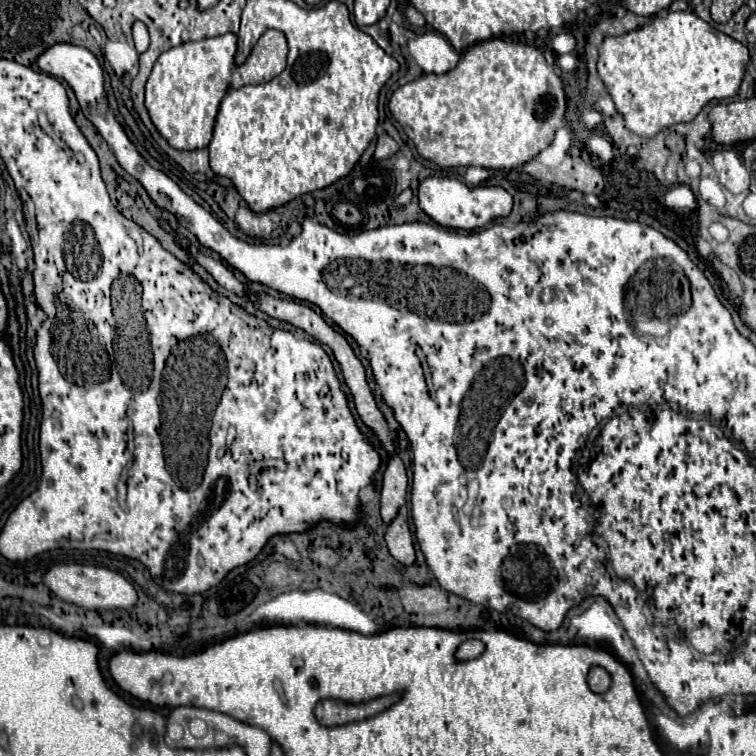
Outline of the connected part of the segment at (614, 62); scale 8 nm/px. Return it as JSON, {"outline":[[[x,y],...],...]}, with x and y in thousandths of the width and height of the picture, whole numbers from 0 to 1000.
{"outline":[[[884,15],[878,22],[868,22],[857,33],[817,46],[802,49],[794,60],[791,97],[802,112],[817,149],[825,155],[828,168],[847,181],[865,181],[876,171],[915,160],[926,144],[942,131],[966,131],[979,120],[987,83],[992,81],[989,65],[960,44],[947,41],[915,15]]]}

